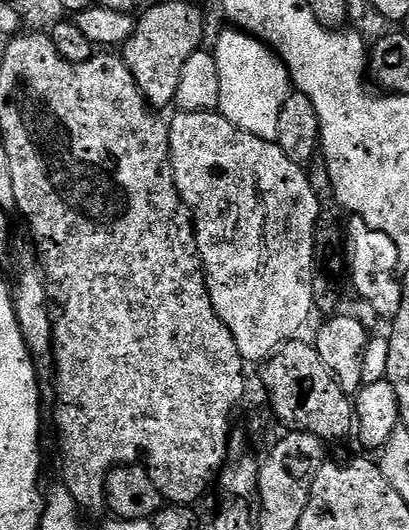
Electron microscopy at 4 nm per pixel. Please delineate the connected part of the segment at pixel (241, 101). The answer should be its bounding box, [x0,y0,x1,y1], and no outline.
[212,26,292,141]

